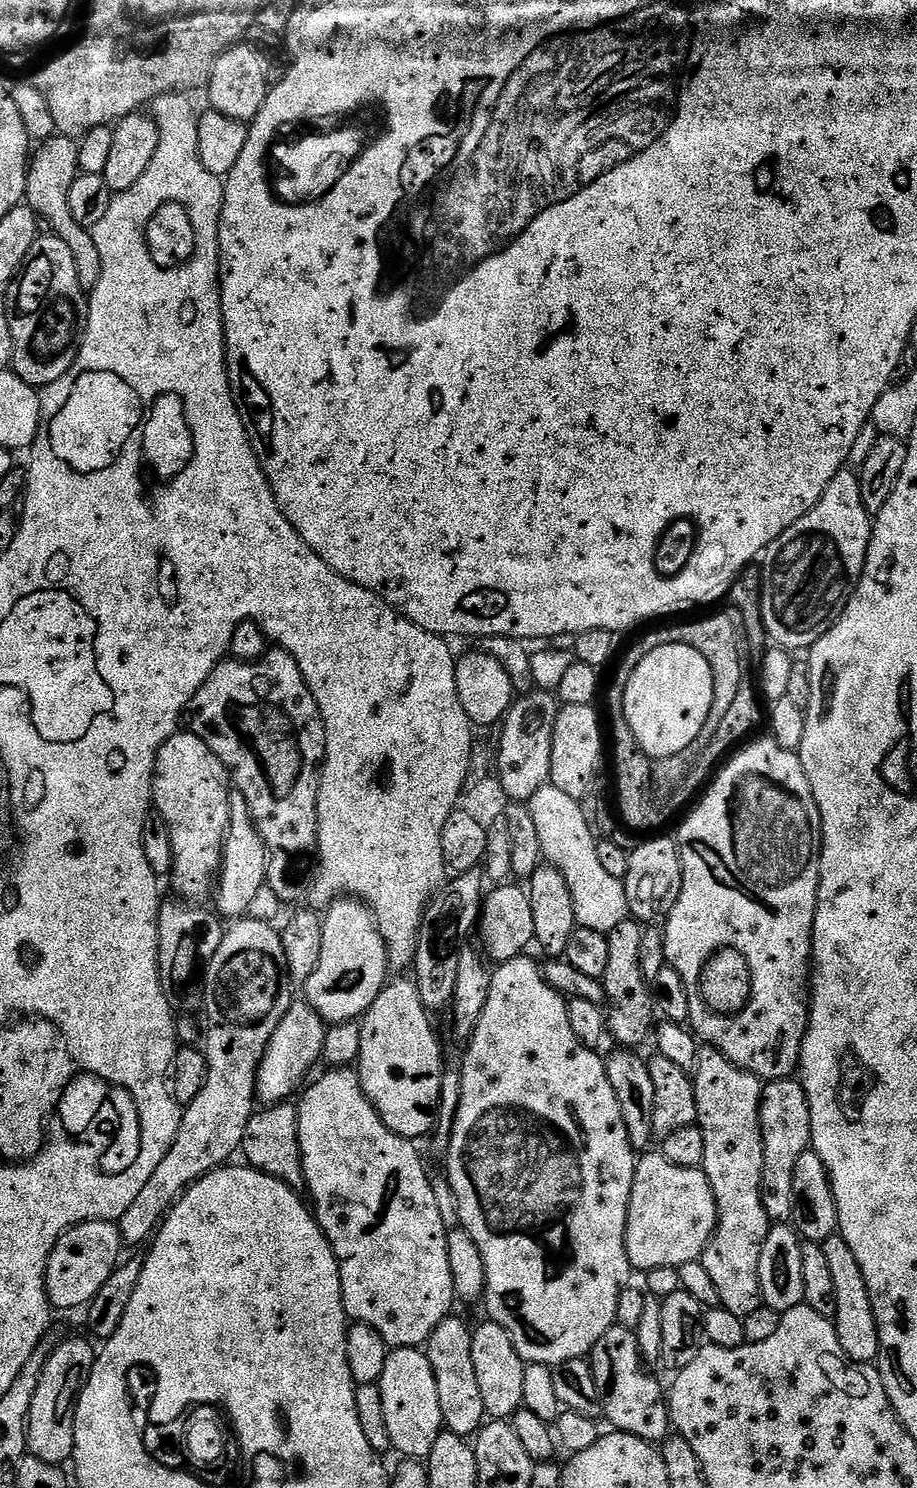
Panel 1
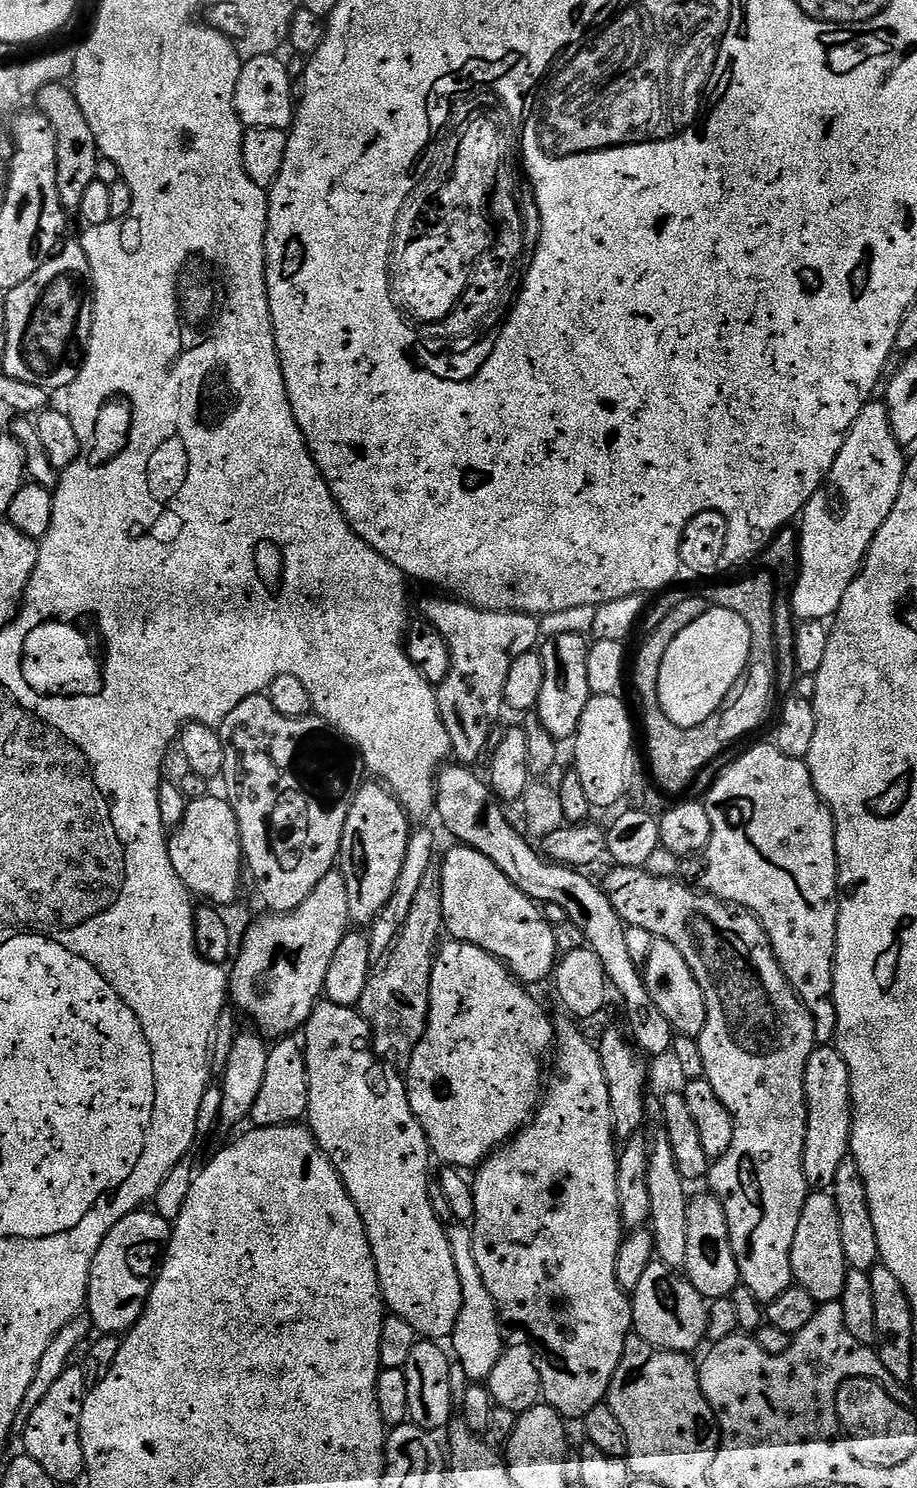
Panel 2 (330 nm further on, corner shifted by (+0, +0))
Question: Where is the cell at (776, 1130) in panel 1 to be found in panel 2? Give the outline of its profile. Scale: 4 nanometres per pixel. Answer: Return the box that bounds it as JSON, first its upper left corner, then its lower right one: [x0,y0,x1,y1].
[802,1046,852,1189]

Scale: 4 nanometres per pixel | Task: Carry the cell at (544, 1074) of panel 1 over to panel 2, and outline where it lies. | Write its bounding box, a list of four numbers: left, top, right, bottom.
[470,1016,633,1421]

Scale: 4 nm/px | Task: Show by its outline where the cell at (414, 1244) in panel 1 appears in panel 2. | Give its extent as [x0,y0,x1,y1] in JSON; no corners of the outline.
[302,1002,462,1342]

